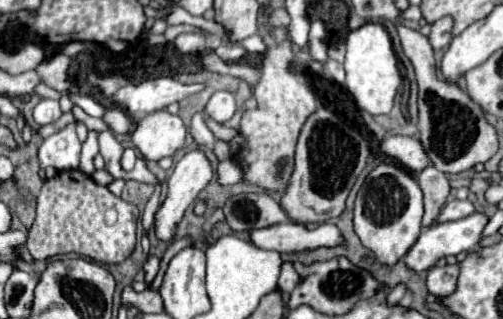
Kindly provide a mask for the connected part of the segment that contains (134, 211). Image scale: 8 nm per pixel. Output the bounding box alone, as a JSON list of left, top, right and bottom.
[27,169,139,263]

